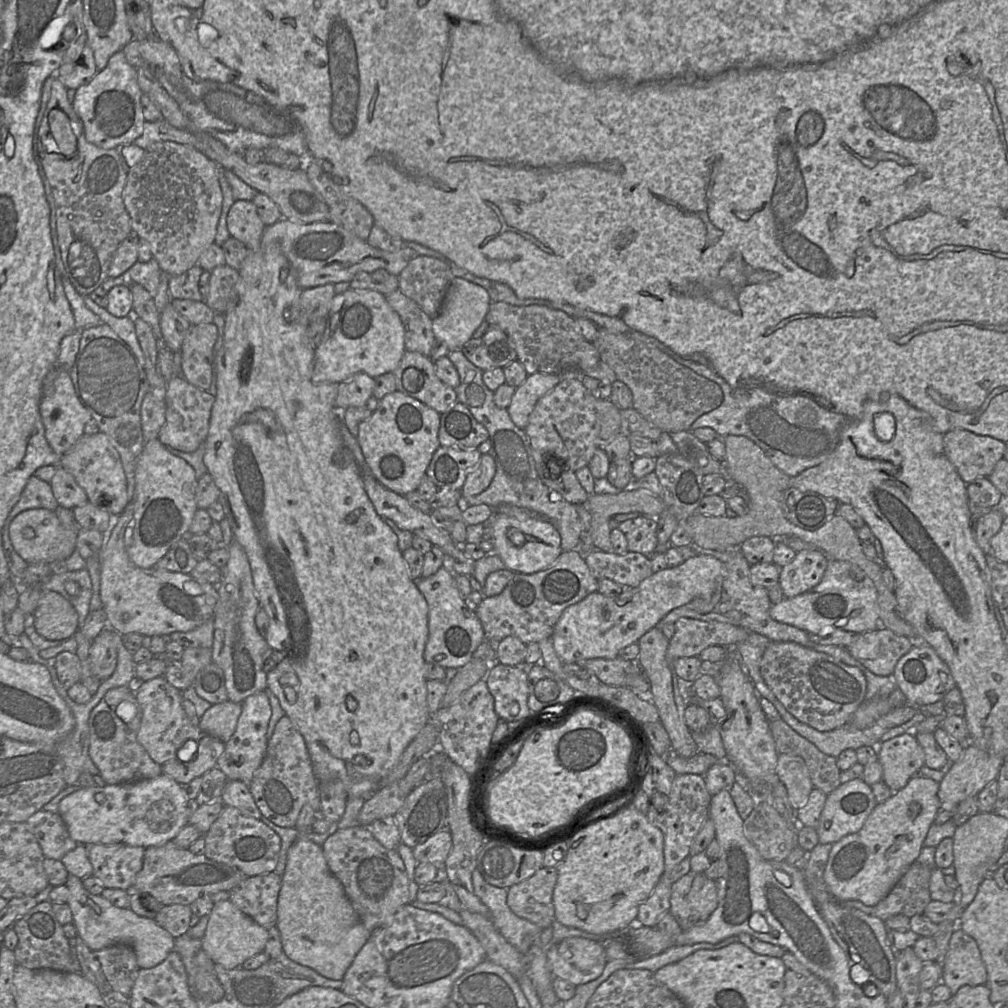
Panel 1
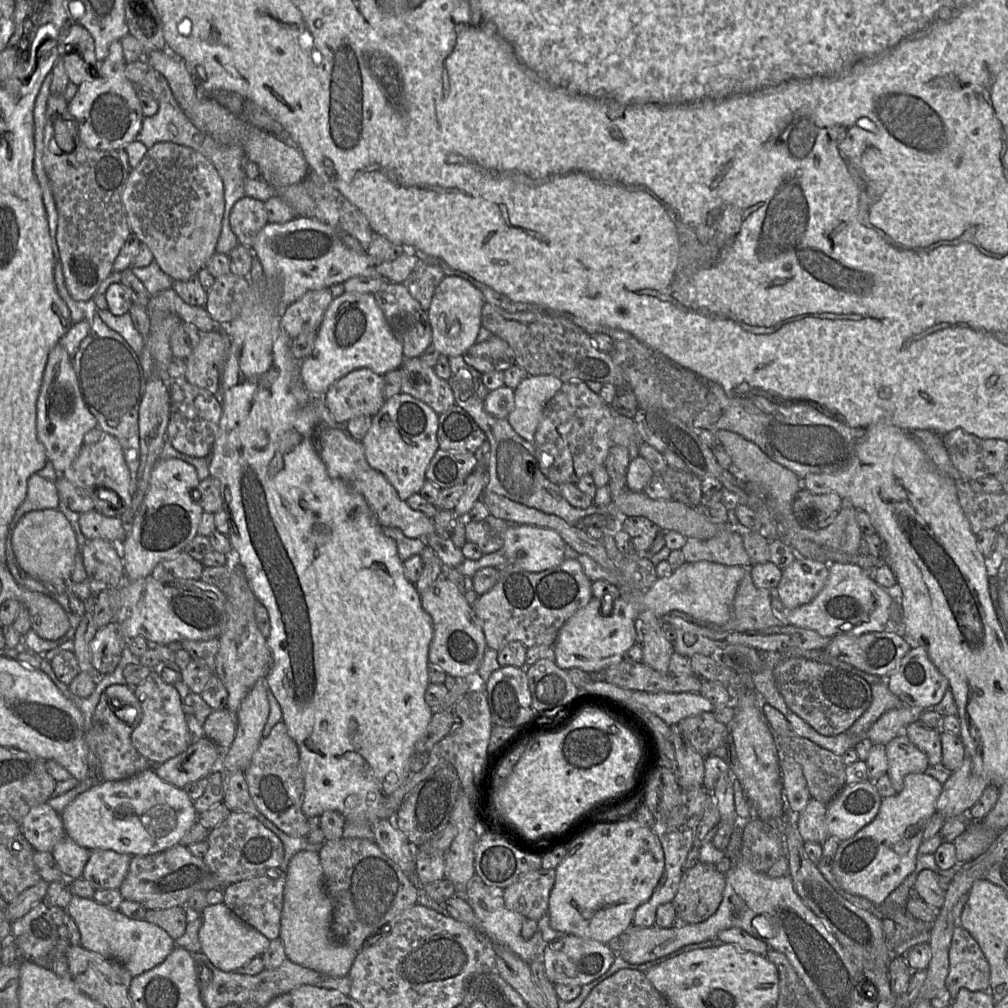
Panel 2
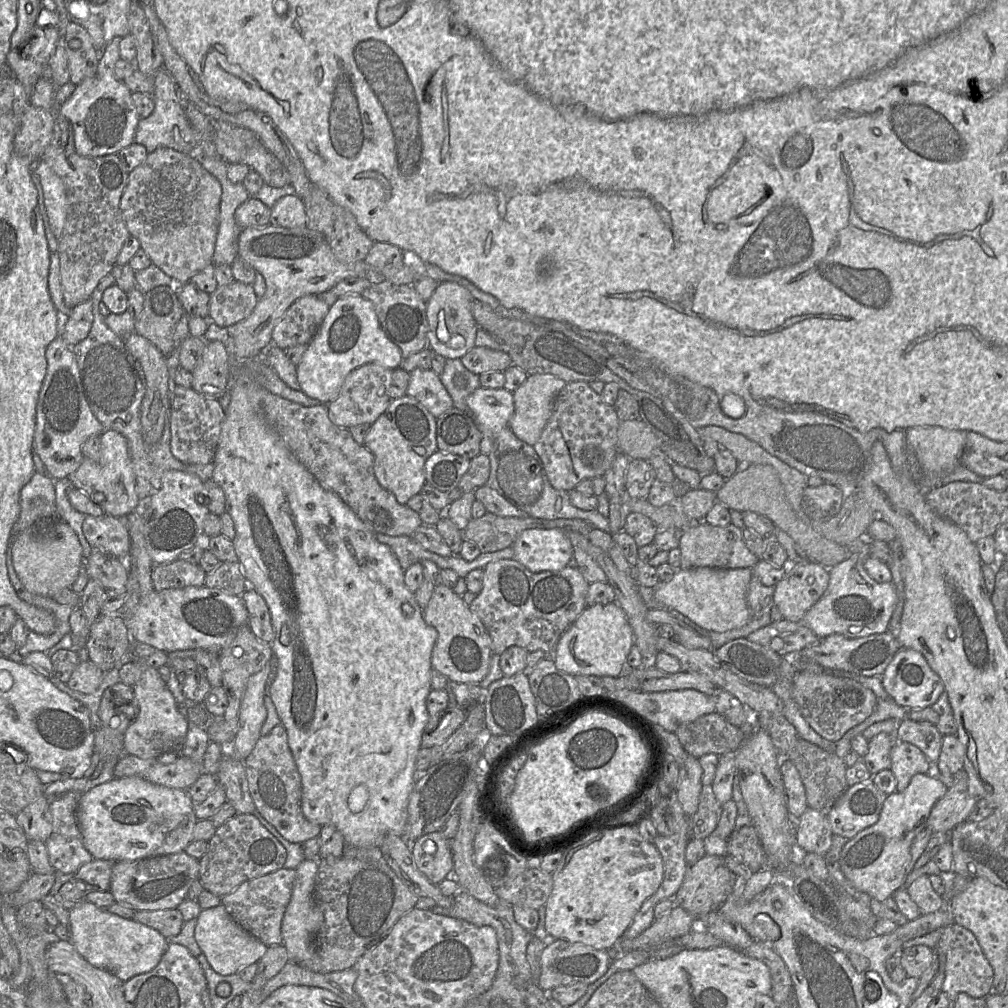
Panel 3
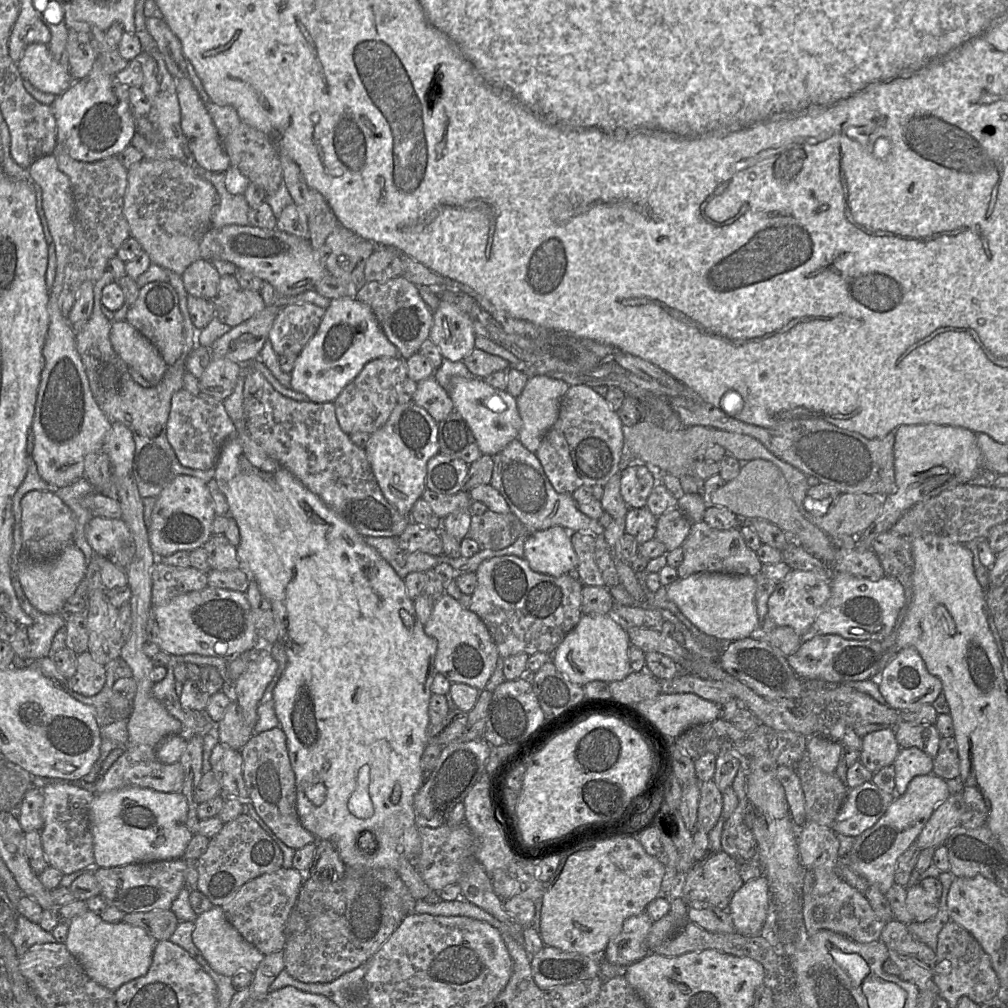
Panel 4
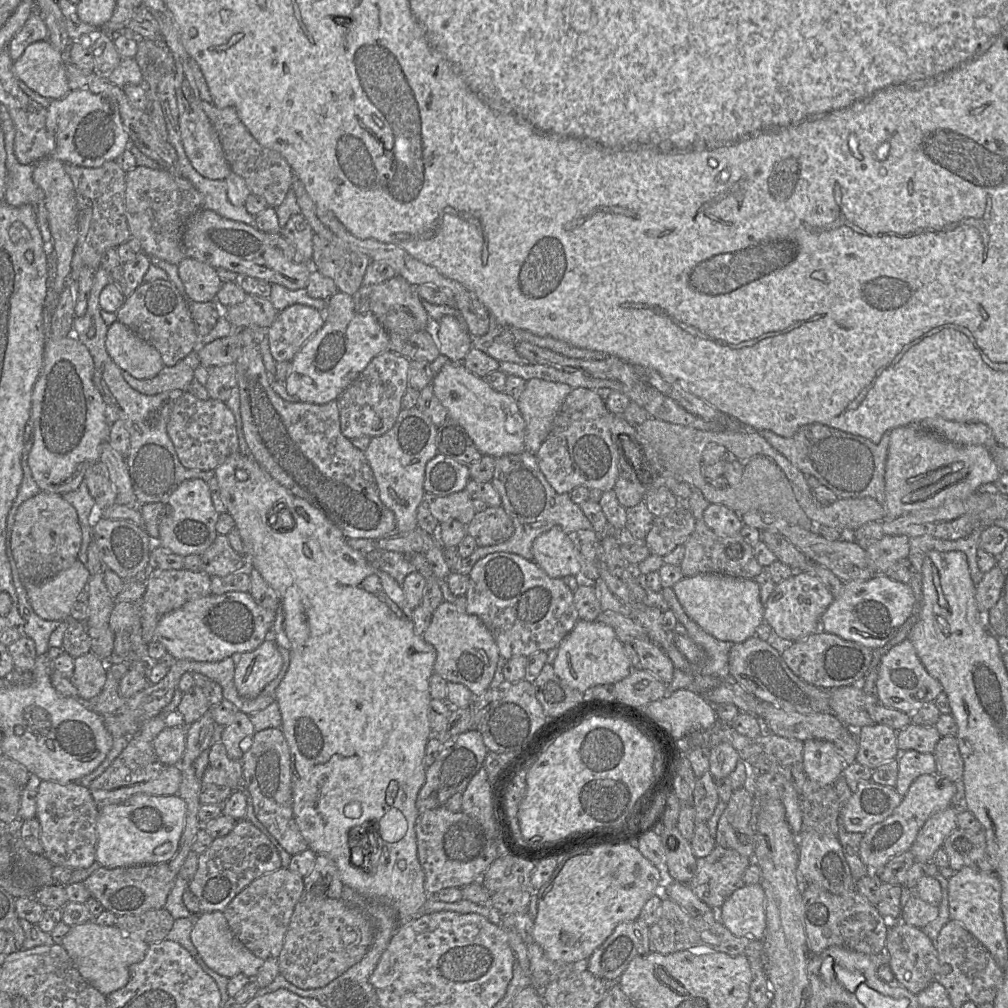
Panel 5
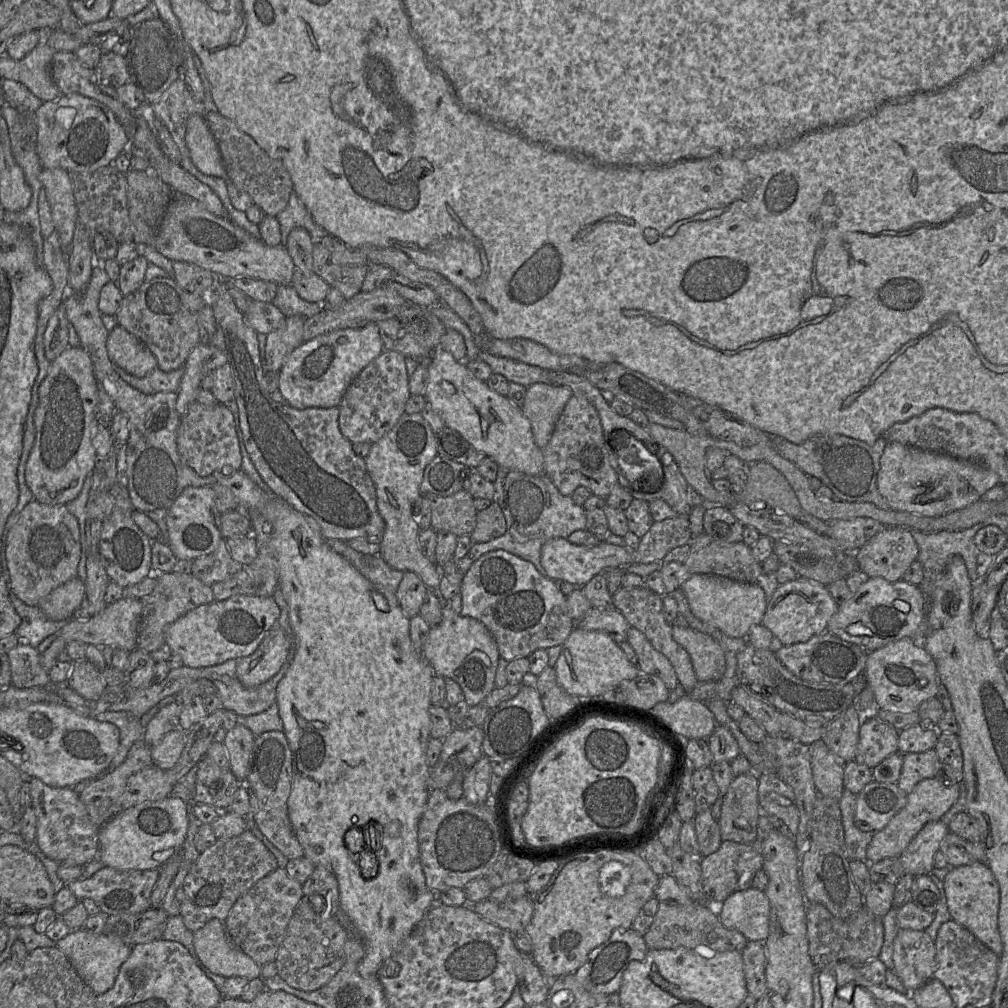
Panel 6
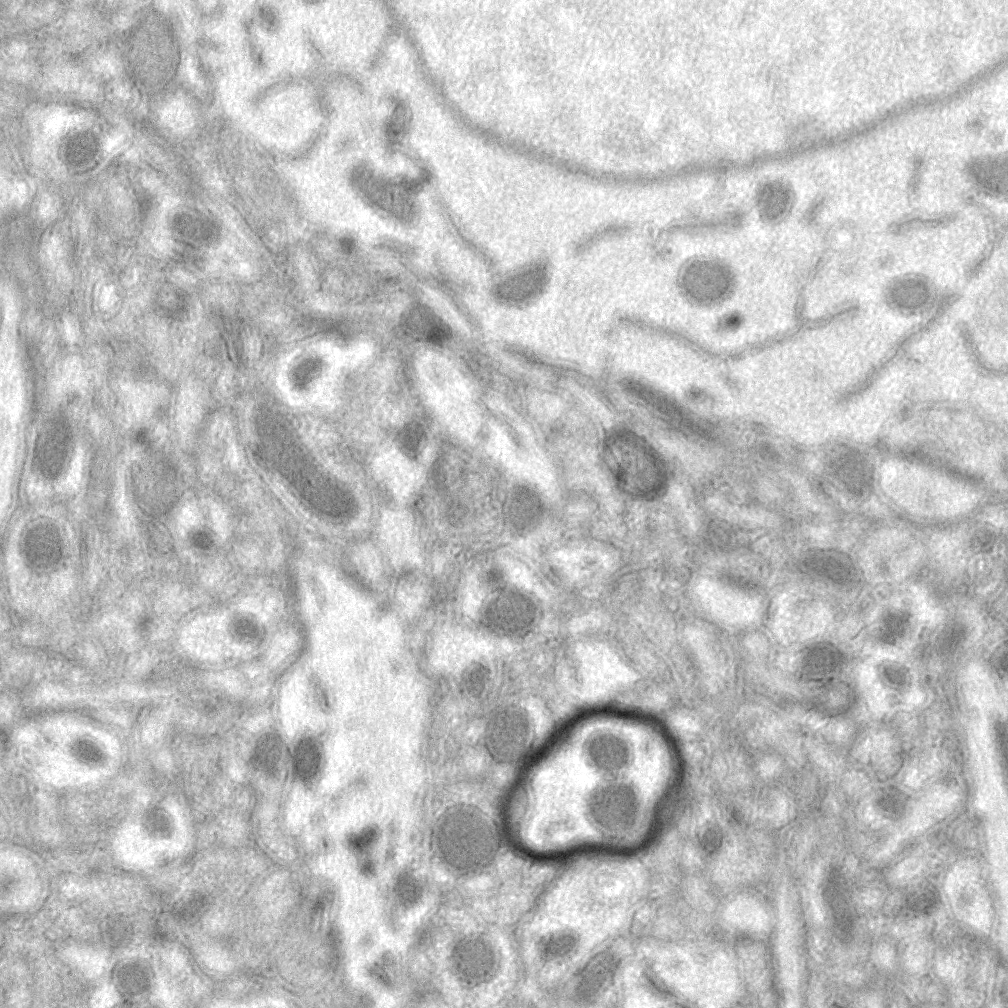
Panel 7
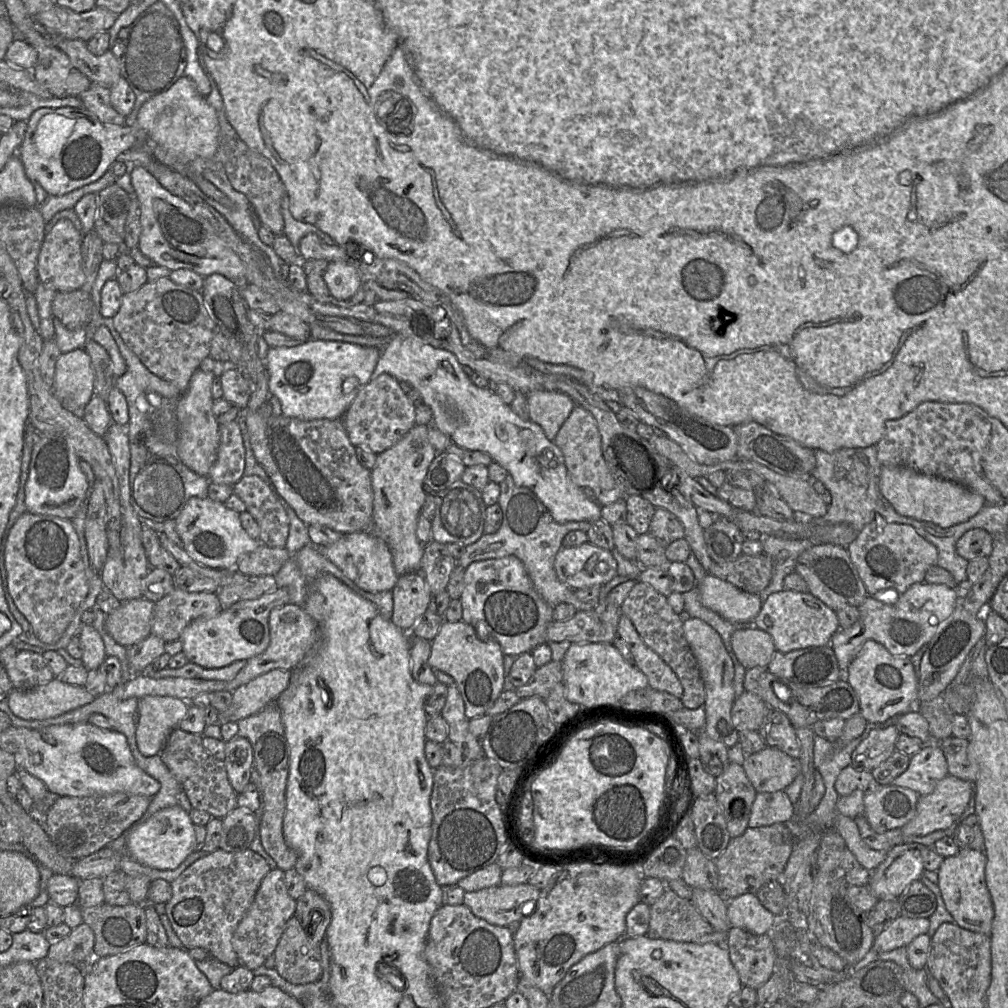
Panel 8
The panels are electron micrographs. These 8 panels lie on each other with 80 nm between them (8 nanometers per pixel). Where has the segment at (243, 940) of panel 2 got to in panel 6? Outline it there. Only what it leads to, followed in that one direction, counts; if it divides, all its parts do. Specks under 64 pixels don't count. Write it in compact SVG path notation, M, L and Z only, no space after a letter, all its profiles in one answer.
M219 919L209 920L193 933L193 946L200 961L213 974L248 980L261 977L263 965L257 964L234 945L225 929L225 922Z

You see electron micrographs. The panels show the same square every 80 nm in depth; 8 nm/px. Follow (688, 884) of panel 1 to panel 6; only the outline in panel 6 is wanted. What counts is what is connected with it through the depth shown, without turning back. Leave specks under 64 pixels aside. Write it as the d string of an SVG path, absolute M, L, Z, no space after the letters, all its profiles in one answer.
M722 841L720 847L712 854L701 858L701 902L717 916L723 901L732 893L752 886L754 874L763 869L761 843L738 843Z

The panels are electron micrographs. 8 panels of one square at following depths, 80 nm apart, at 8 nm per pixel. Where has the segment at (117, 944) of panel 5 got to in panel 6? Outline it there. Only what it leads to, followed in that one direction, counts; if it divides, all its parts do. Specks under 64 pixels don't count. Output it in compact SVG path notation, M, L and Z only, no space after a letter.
M83 927L71 931L56 942L56 947L66 955L78 975L96 995L103 994L113 987L119 969L128 959L132 949L132 946L117 937L108 936L104 932L93 934Z

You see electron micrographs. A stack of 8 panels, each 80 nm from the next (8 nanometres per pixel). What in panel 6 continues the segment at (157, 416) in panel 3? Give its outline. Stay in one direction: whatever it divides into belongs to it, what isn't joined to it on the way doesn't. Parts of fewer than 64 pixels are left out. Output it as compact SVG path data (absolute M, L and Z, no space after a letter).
M121 325L109 332L106 349L111 362L133 376L143 377L157 368L153 353Z

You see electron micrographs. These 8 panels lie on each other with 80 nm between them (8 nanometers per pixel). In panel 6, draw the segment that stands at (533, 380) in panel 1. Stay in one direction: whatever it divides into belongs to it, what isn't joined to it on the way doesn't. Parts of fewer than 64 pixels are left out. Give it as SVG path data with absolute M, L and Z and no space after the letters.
M536 382L527 387L521 411L531 422L534 440L539 448L543 449L548 444L572 394L568 386Z

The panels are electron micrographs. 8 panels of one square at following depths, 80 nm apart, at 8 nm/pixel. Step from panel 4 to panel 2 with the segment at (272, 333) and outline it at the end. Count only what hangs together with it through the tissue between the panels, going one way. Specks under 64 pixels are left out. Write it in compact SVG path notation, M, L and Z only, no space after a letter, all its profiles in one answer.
M330 288L306 292L282 315L282 329L292 340L304 332L317 332L332 299Z

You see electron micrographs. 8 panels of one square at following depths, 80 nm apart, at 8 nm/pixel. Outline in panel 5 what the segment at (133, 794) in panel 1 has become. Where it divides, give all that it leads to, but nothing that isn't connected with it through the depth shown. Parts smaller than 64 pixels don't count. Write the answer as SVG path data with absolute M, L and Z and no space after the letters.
M136 794L121 804L99 810L95 861L108 869L146 864L168 863L177 853L184 830L186 804L179 795L154 796Z

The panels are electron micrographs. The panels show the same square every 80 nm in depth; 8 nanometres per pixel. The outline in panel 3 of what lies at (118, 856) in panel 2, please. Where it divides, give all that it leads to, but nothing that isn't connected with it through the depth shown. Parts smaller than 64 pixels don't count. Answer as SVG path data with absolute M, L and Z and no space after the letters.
M93 859L75 873L75 884L86 893L109 891L115 863L111 860Z

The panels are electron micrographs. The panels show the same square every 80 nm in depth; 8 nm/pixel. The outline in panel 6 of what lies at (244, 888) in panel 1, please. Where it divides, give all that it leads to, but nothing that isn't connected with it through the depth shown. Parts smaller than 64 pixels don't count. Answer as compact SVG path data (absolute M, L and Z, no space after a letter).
M278 867L257 881L235 902L225 920L229 938L257 964L274 961L301 896L302 885L291 878L285 869Z

